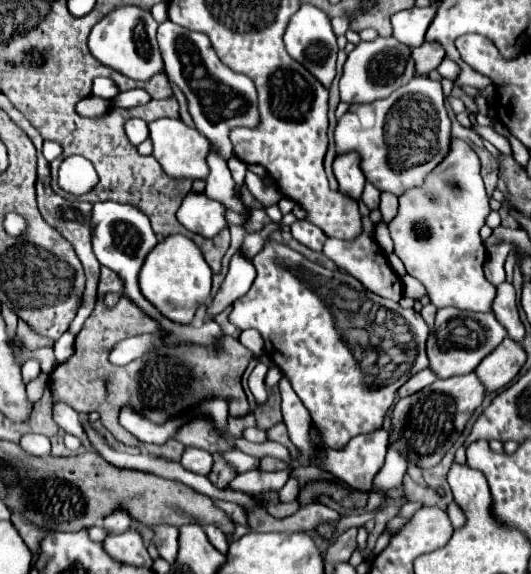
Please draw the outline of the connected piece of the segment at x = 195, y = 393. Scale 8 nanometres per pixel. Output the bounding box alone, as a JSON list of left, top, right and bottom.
[50,266,254,462]

